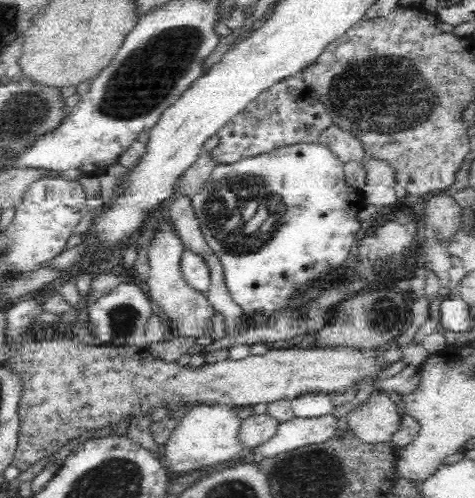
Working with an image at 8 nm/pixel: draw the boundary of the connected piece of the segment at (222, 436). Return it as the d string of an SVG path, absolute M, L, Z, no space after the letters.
M195 404L195 407L179 420L162 444L161 459L168 478L180 477L193 470L205 469L240 456L242 449L236 439L236 430L240 422L236 409L228 405L222 407L220 404Z

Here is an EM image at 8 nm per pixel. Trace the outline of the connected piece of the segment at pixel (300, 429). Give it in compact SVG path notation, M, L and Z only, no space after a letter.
M332 413L314 418L294 417L288 422L279 424L275 435L252 452L272 457L301 446L332 441L333 436L340 431L338 421L339 418Z

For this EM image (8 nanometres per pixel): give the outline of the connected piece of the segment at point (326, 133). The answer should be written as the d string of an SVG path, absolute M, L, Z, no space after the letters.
M334 124L322 130L317 141L327 146L344 163L365 158L360 141Z

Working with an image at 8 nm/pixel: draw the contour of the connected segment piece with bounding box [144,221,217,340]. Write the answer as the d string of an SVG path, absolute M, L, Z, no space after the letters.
M163 221L161 227L164 229L164 234L150 248L150 268L144 280L144 284L148 286L151 303L156 310L160 310L162 314L168 316L168 322L175 337L196 340L201 336L207 336L213 329L216 310L210 305L206 293L194 290L184 280L180 270L183 245L175 236L175 232L171 230L169 221Z

